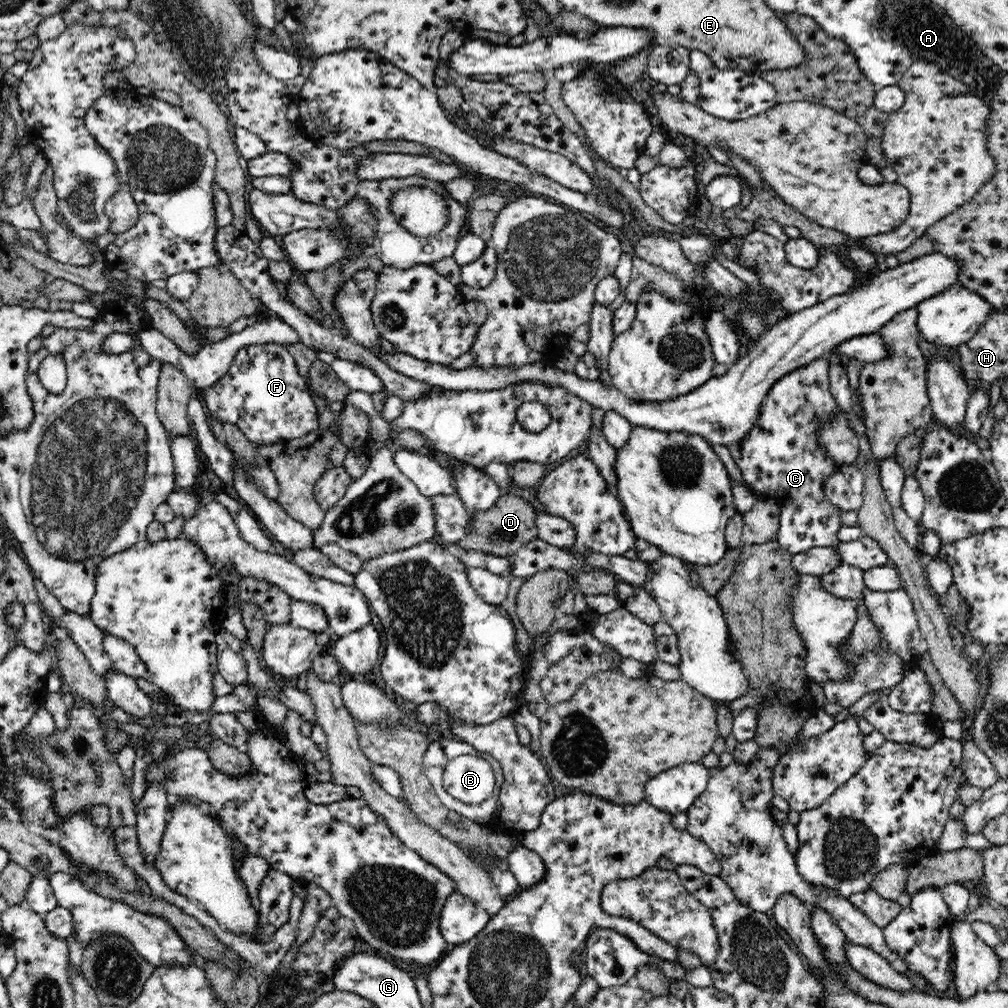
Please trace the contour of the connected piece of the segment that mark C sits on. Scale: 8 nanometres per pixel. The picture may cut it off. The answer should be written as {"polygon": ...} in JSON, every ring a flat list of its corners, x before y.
{"polygon":[[820,357,777,380,764,396,759,406,760,414,756,417,748,434,727,446,744,483,750,486,758,500,770,500,782,510,775,540,784,551,790,552,793,556,810,551,810,548,837,546,840,542,838,531,843,527,840,521,843,511,832,504,824,493,825,483,830,478,830,474,836,472,838,465,826,451,822,451,822,447,816,441,816,428,828,416,841,410,830,392,828,382,830,363,828,357]]}

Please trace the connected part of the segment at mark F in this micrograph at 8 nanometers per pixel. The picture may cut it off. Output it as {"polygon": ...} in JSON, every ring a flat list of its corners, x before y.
{"polygon":[[264,343,246,345,240,348,226,372,216,384,206,389,205,393,197,393,206,402,212,416,220,422,236,424,247,439,252,442,255,450,262,444,272,444,280,440,300,438,318,428,318,417,316,405,307,390,306,381,300,375,294,357,287,346,278,343]]}

